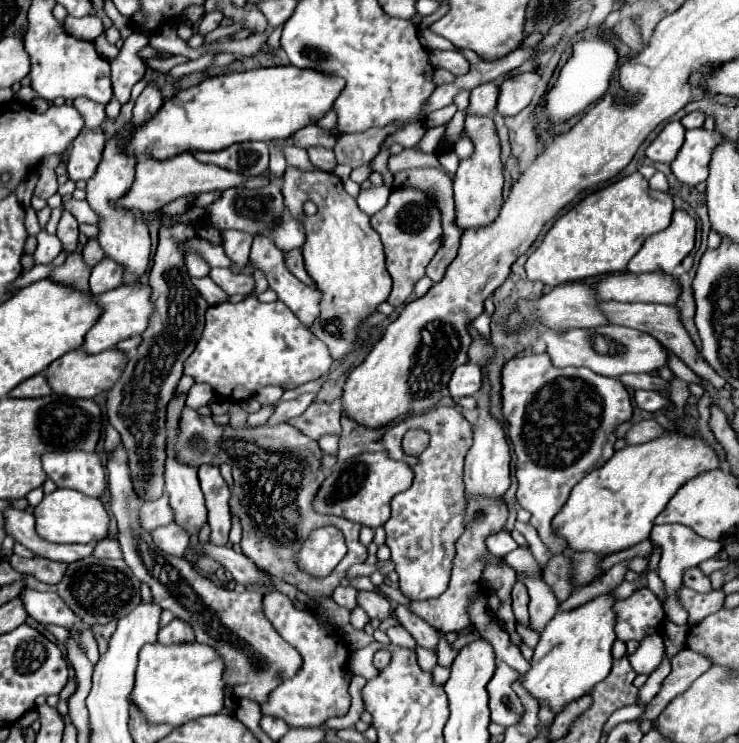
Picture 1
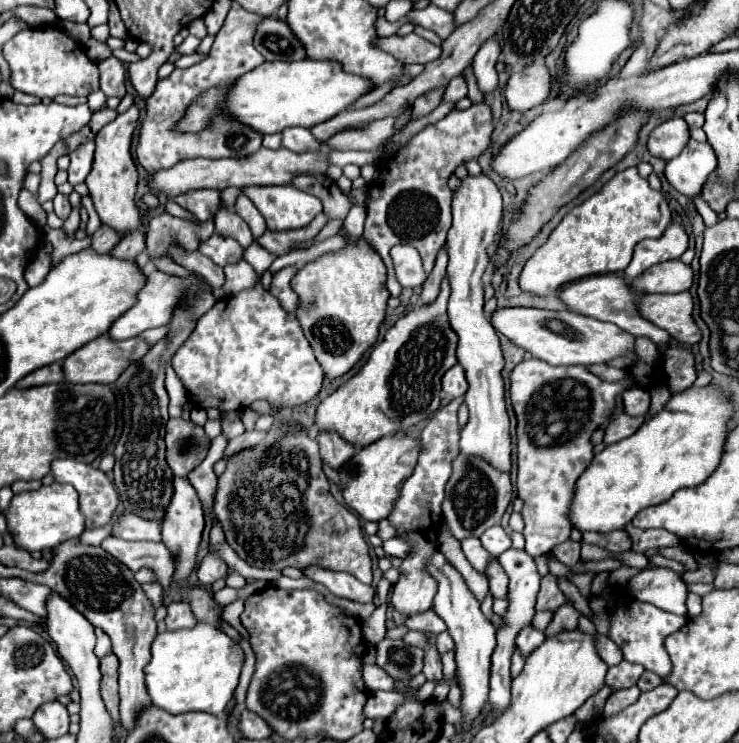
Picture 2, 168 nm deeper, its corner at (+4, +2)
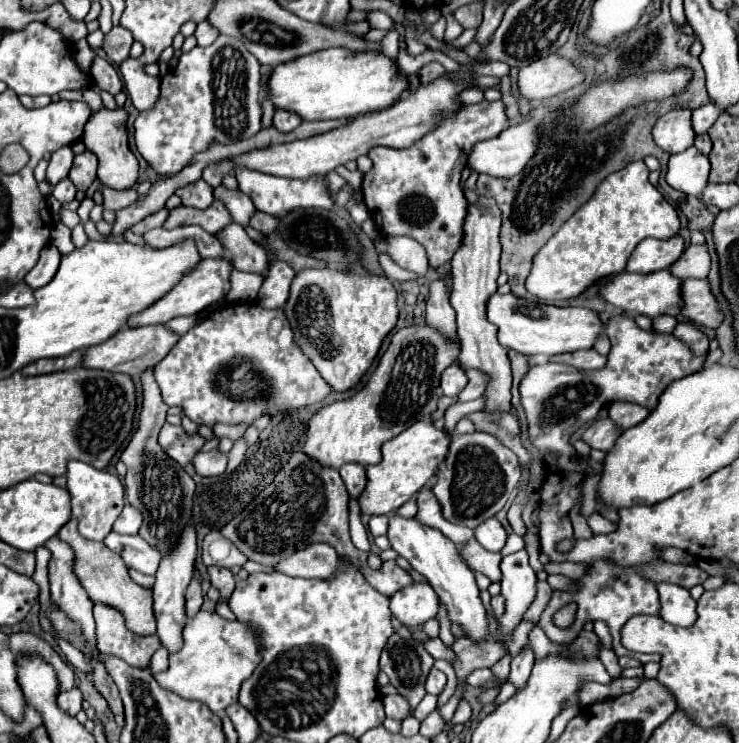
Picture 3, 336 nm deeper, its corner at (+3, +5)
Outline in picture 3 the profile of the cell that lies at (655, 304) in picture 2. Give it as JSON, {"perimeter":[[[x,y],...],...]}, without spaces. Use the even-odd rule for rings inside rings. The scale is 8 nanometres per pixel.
{"perimeter":[[[685,279],[681,283],[683,309],[681,315],[703,329],[717,329],[723,315],[717,311],[717,301],[709,291],[707,279]]]}

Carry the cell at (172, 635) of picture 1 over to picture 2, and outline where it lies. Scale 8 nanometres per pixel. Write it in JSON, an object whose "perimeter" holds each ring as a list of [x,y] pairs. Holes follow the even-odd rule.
{"perimeter":[[[174,600],[168,604],[168,616],[166,616],[166,626],[168,630],[182,630],[182,628],[192,628],[196,624],[196,618],[192,614],[192,608],[188,608],[186,602]]]}

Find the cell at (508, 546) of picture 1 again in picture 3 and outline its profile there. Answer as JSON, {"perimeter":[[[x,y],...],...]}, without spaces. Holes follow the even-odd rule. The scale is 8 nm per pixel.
{"perimeter":[[[493,517],[485,523],[481,523],[475,529],[475,539],[487,549],[487,551],[501,551],[507,539],[507,533],[503,529],[503,525]]]}

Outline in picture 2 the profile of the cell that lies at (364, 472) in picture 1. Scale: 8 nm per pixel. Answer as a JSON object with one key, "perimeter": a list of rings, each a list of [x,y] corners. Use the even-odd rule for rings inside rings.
{"perimeter":[[[408,434],[384,436],[374,444],[370,444],[368,448],[358,450],[354,458],[348,460],[340,470],[342,494],[346,504],[354,512],[358,512],[358,516],[364,520],[378,522],[382,518],[388,518],[388,514],[396,504],[396,498],[400,496],[400,486],[412,476],[412,470],[418,462],[418,454],[420,454],[420,440]]]}

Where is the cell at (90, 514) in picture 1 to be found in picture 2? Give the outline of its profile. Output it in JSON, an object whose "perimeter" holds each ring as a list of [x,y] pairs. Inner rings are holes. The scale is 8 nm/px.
{"perimeter":[[[54,482],[52,486],[42,486],[40,490],[14,494],[6,512],[8,534],[14,544],[22,550],[34,552],[44,548],[54,548],[68,538],[78,538],[84,532],[84,516],[78,510],[78,494],[68,484]]]}

